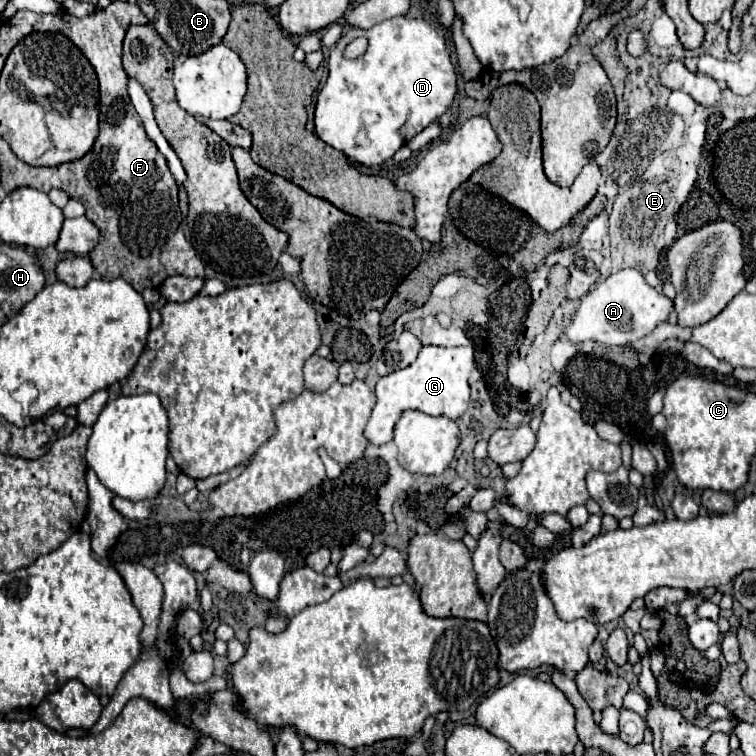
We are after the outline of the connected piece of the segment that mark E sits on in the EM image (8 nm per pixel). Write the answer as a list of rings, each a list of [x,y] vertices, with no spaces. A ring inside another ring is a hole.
[[[669,90],[665,106],[667,108],[649,108],[649,112],[641,112],[641,116],[625,116],[625,104],[621,104],[621,120],[617,120],[613,136],[607,148],[595,156],[597,164],[609,164],[609,174],[619,184],[619,194],[614,182],[607,182],[597,191],[613,203],[614,190],[617,195],[609,216],[613,272],[637,268],[647,274],[657,268],[659,254],[677,240],[677,212],[697,178],[707,118],[713,108],[701,106],[679,90]]]

